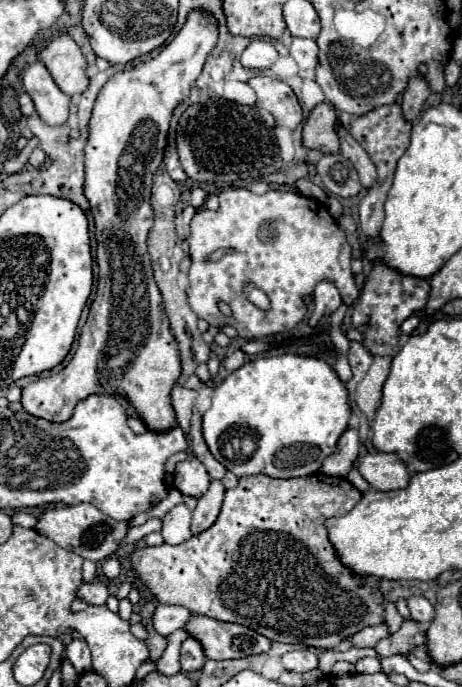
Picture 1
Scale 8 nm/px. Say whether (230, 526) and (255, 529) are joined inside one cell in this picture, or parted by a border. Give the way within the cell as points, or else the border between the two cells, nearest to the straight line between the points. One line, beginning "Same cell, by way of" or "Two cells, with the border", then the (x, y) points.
Same cell, by way of (244, 530)

